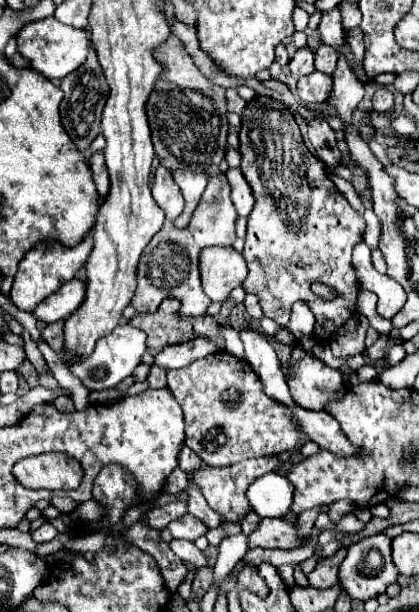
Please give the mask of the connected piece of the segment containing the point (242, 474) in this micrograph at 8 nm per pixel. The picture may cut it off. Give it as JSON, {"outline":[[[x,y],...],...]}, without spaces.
{"outline":[[[273,454],[273,456],[243,460],[243,462],[237,462],[237,464],[233,464],[233,466],[225,466],[225,468],[203,466],[203,468],[199,468],[197,472],[191,474],[191,482],[195,482],[195,484],[201,488],[207,504],[209,504],[215,512],[219,512],[219,514],[223,516],[223,524],[225,524],[225,522],[241,524],[241,520],[245,518],[245,514],[249,514],[249,512],[253,510],[251,504],[247,504],[247,496],[245,496],[249,484],[251,484],[255,478],[259,478],[259,476],[263,476],[263,474],[267,474],[267,472],[273,472],[273,470],[277,468],[277,464],[279,464],[279,456]]]}

